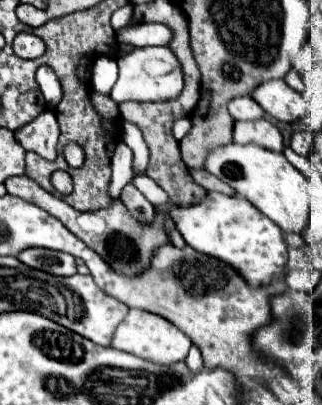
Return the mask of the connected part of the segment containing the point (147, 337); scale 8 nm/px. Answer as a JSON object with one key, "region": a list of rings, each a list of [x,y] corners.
{"region":[[[129,309],[129,313],[125,315],[125,319],[119,323],[119,327],[115,331],[111,347],[137,355],[137,357],[143,357],[147,361],[155,361],[159,365],[173,365],[187,357],[191,339],[181,329],[177,329],[175,325],[171,325],[169,321],[165,321],[159,315],[153,315],[153,313],[141,311],[141,309]]]}

